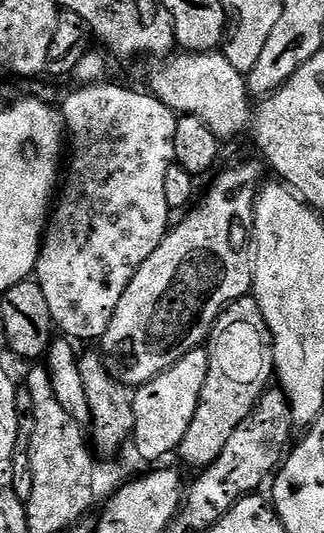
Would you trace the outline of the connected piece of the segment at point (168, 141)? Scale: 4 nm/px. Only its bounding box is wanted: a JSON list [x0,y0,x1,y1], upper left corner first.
[35,81,179,341]

